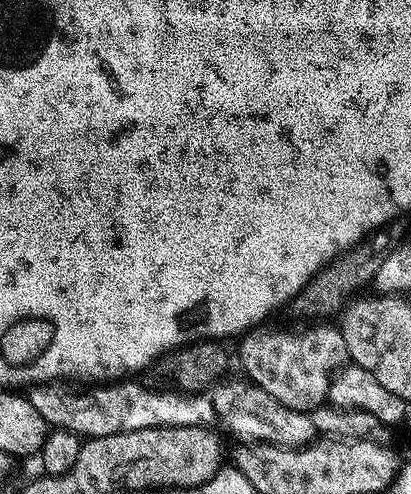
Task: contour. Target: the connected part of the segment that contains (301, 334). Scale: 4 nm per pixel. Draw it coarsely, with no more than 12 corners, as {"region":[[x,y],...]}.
{"region":[[253,327],[241,373],[305,413],[348,360],[339,327]]}

